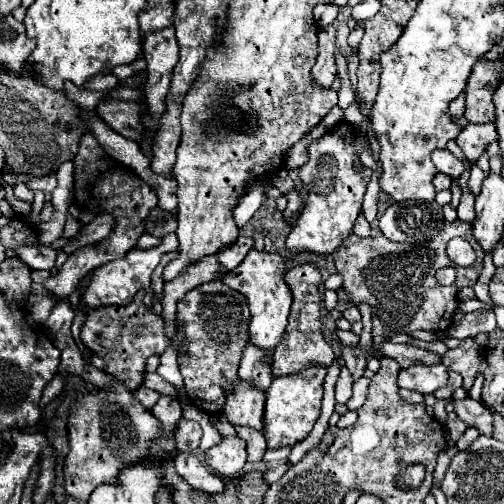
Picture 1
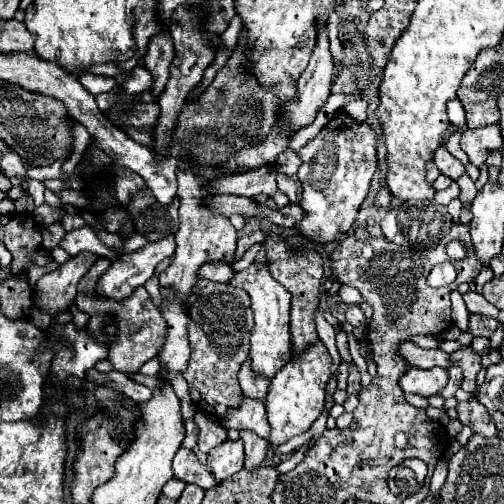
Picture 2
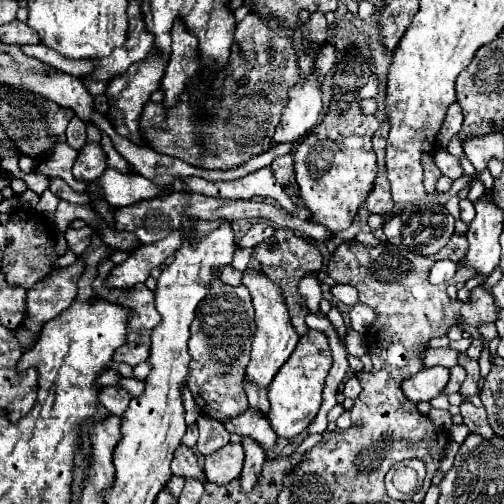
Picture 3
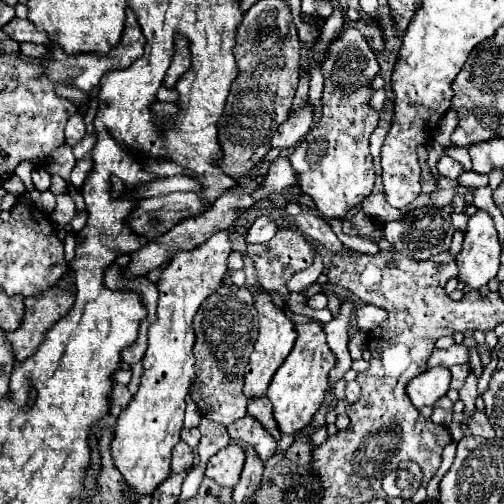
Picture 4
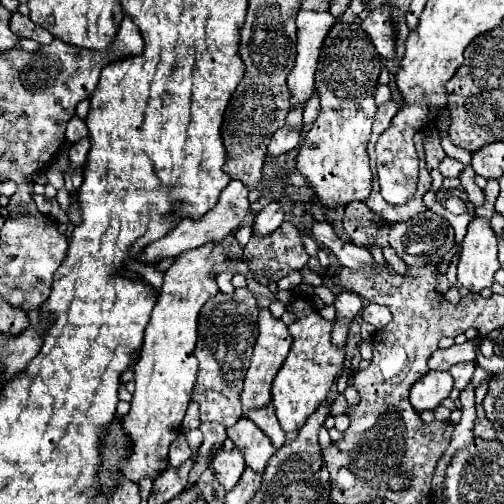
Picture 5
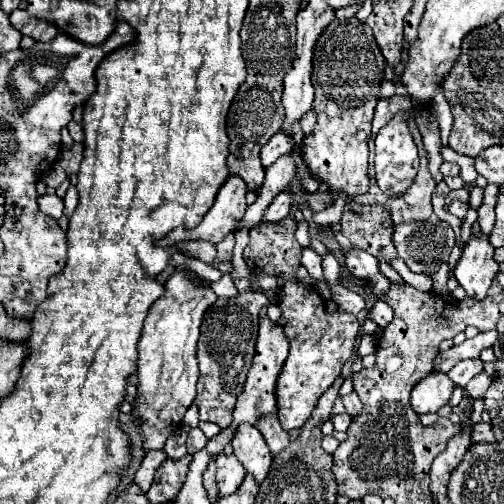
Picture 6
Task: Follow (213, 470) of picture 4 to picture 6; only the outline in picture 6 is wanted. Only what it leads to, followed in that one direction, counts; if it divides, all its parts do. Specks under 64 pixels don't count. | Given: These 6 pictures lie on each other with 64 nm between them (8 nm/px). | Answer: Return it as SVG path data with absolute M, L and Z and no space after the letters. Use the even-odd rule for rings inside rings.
M218 454L216 458L216 482L218 482L218 490L220 490L220 496L226 496L226 494L232 494L238 490L238 486L242 484L246 472L244 472L244 466L236 460L234 454L226 456L226 454Z

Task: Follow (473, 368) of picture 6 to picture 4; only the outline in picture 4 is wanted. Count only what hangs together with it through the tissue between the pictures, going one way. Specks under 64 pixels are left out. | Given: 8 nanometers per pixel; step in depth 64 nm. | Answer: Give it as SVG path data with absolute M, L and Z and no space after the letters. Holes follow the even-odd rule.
M468 364L452 366L452 368L450 368L450 372L452 372L452 382L450 382L450 388L452 388L452 390L460 390L460 388L464 386L466 376L470 374L470 366L468 366Z

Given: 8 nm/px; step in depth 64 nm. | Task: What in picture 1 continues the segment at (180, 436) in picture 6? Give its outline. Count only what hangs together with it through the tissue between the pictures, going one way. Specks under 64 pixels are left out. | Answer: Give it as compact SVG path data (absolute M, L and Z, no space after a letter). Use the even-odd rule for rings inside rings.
M180 454L176 458L176 472L194 488L202 490L202 492L212 492L212 494L220 494L224 492L226 484L224 480L220 480L218 476L210 474L206 470L206 466L194 456L194 454Z

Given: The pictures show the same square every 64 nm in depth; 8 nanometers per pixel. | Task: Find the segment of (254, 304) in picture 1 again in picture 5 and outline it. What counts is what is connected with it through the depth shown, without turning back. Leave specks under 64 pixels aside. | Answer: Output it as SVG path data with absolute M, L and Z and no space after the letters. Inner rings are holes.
M260 308L260 320L258 320L258 330L260 336L254 344L254 354L252 354L252 364L246 370L244 376L244 392L242 392L242 406L244 406L244 416L250 408L262 408L266 404L270 404L270 388L272 388L272 380L276 376L276 372L280 370L282 362L286 360L288 352L290 352L290 344L292 344L292 336L288 332L288 326L280 320L274 318L270 308Z

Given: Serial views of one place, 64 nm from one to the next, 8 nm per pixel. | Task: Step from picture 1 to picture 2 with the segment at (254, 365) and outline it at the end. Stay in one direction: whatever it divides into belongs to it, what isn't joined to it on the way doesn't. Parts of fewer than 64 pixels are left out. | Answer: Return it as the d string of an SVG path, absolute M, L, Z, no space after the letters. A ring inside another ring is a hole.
M250 358L242 364L240 372L238 372L238 380L242 386L242 392L250 398L258 398L258 400L266 400L266 392L270 386L270 380L266 376L260 376L256 372L252 372L252 364Z

